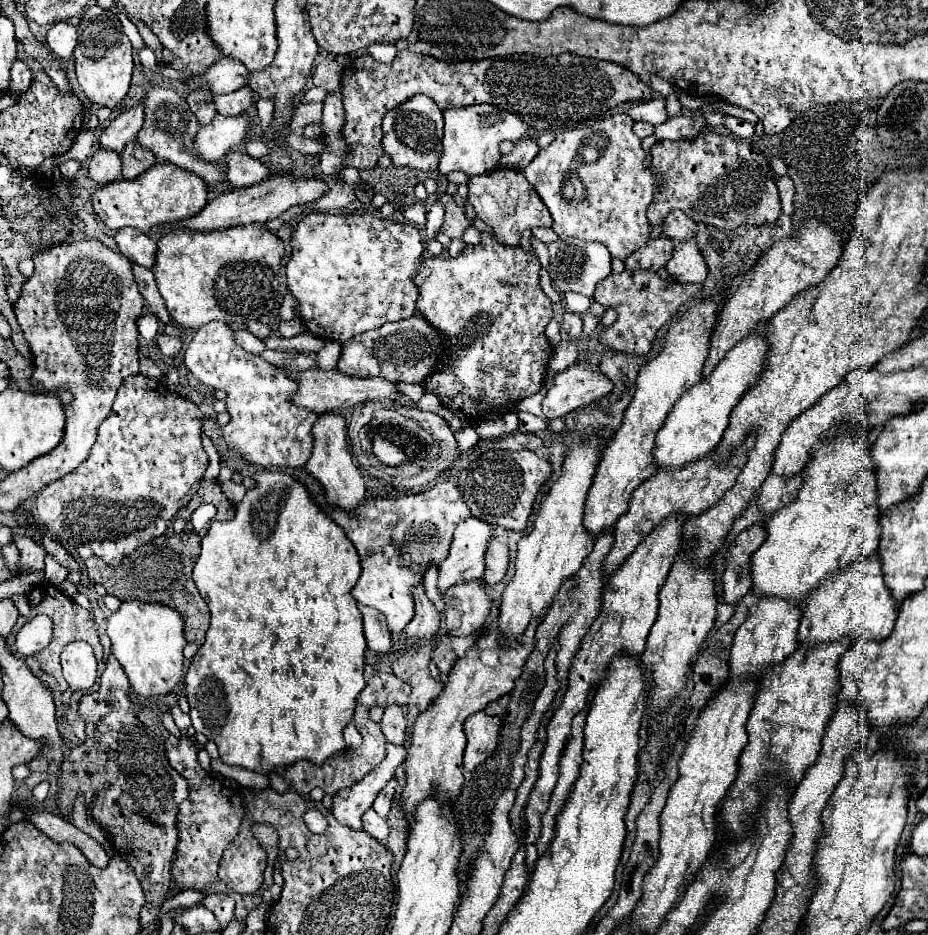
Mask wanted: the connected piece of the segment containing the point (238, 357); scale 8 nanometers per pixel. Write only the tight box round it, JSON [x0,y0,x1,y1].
[184,322,318,468]

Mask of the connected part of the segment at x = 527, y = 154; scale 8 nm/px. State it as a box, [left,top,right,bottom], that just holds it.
[502,138,540,170]

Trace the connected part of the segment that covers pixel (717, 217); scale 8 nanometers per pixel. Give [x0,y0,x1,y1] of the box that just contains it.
[646,132,780,230]

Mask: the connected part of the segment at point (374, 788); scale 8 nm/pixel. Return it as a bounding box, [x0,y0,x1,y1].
[332,744,408,830]

